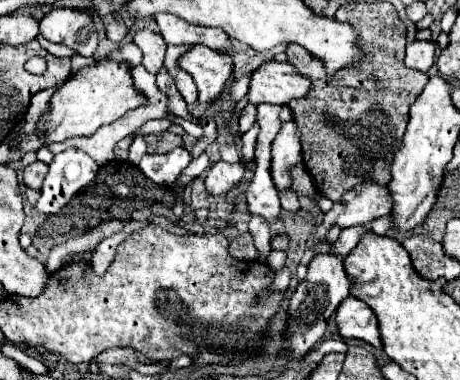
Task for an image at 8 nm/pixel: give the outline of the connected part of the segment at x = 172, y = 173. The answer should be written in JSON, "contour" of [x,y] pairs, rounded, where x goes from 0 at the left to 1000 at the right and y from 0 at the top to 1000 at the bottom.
{"contour":[[[387,387],[357,408],[315,405],[304,418],[304,450],[343,487],[374,487],[391,450],[417,424],[400,387]]]}

